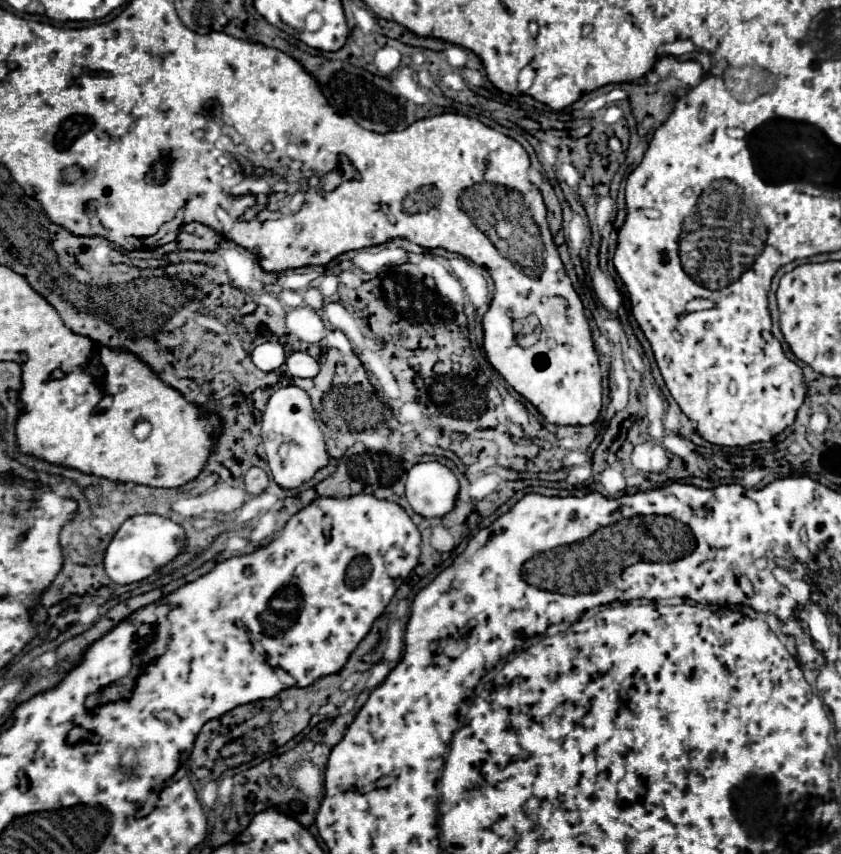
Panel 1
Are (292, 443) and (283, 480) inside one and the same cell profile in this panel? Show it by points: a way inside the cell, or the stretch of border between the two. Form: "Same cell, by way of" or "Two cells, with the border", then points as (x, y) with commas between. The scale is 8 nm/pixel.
Same cell, by way of (292, 462)

